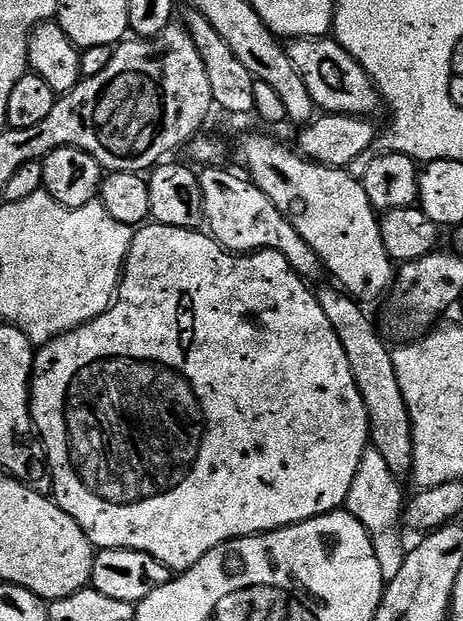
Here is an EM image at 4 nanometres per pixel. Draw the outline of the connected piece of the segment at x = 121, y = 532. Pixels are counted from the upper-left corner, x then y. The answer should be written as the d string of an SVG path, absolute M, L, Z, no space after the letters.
M146 224L146 225L143 225L143 226L142 226L142 227L141 227L141 228L138 228L138 229L135 229L135 231L134 231L134 239L133 239L133 240L132 240L132 244L131 244L131 245L130 245L130 251L129 251L129 252L128 252L128 256L127 256L127 257L126 257L126 265L125 265L125 267L124 267L124 269L123 269L123 272L122 272L122 281L121 281L121 283L120 283L120 285L119 285L119 287L118 287L118 292L117 292L117 295L116 295L116 301L115 301L115 302L114 302L114 303L113 303L113 305L111 305L111 307L110 307L110 309L109 309L109 310L106 310L106 311L104 311L104 312L103 312L103 314L101 314L101 316L99 316L99 317L98 317L98 318L94 318L94 319L93 319L93 320L91 320L91 322L85 322L85 323L84 323L84 324L83 324L83 325L82 325L82 326L78 326L78 327L76 327L76 329L74 329L74 330L70 330L70 331L69 331L69 332L67 332L67 334L61 334L61 335L60 335L60 337L59 337L59 338L54 338L54 339L53 339L53 340L52 340L52 341L50 341L50 342L48 342L48 343L45 343L45 345L43 345L43 346L42 346L42 347L41 347L41 349L39 349L39 350L38 350L38 351L37 351L37 353L35 353L35 355L34 355L34 373L33 373L33 374L31 374L31 376L30 376L30 416L31 416L31 419L32 419L32 421L33 421L33 423L34 423L34 428L35 428L35 431L36 431L36 434L37 434L37 437L38 437L38 438L39 438L39 439L40 439L40 442L41 442L41 438L40 438L40 437L42 437L42 442L43 442L43 444L44 444L44 445L46 445L46 458L47 458L47 459L46 459L46 458L45 458L45 461L46 461L46 462L47 462L47 463L48 463L48 478L49 478L49 474L50 474L50 478L51 478L51 480L52 480L52 481L54 481L54 491L52 491L52 497L53 497L53 499L54 499L54 501L55 501L55 502L57 502L57 504L58 504L58 507L59 507L59 508L61 508L61 509L62 509L62 510L63 510L63 511L64 511L64 512L68 512L68 516L72 516L72 520L76 520L76 524L80 524L80 528L81 528L81 529L82 529L82 531L83 531L83 532L85 532L85 534L86 534L86 535L87 535L87 536L88 536L88 540L89 540L89 541L90 541L90 542L91 542L91 544L92 544L92 545L94 545L94 546L95 546L95 548L97 548L97 549L98 549L98 550L107 550L107 549L108 549L108 548L124 548L124 549L125 549L125 550L135 550L135 551L136 551L136 552L148 552L148 556L152 556L152 557L153 557L153 558L155 558L155 559L156 559L156 560L160 560L160 564L164 564L164 565L165 565L165 566L167 566L167 568L169 568L169 570L170 570L170 571L171 571L171 572L181 572L181 571L184 571L184 570L187 570L187 569L188 569L188 568L192 568L192 564L200 564L200 560L204 560L204 556L208 556L208 552L212 552L212 548L216 548L216 547L217 547L217 546L219 546L219 545L220 545L220 544L224 544L224 543L225 543L225 542L231 542L231 541L232 541L232 540L236 540L236 539L237 539L237 538L251 538L251 537L252 537L252 535L254 535L254 534L266 534L266 533L267 533L267 532L268 532L268 531L269 531L269 530L279 530L279 529L280 529L280 528L284 528L284 527L285 527L285 526L291 526L291 525L292 525L292 524L296 524L296 523L297 523L297 522L303 522L303 521L304 521L304 520L312 520L312 519L313 519L313 518L315 518L315 517L316 517L316 516L320 516L320 515L321 515L321 514L327 514L327 513L328 513L328 512L332 512L332 511L333 511L333 510L341 510L341 509L343 509L343 507L345 507L345 504L346 504L346 497L347 497L347 496L348 496L348 492L349 492L349 491L350 491L350 489L351 489L351 488L352 488L352 480L356 480L356 472L357 472L357 471L358 471L358 469L359 469L359 468L360 468L360 464L361 464L361 463L362 463L362 457L363 457L363 456L364 456L364 452L365 452L365 451L366 451L366 449L367 449L367 448L368 448L368 447L369 447L369 446L370 446L370 445L371 445L371 441L370 441L370 421L369 421L369 420L368 420L368 412L367 412L367 411L366 411L366 409L365 409L365 408L364 408L364 396L360 396L360 388L359 388L359 387L358 387L358 385L357 385L357 384L356 384L356 380L355 380L355 379L354 379L354 377L353 377L353 376L352 376L352 364L348 364L348 356L347 356L347 355L346 355L346 353L345 353L345 352L344 352L344 344L340 344L340 336L336 336L336 332L335 332L335 331L334 331L334 329L333 329L333 328L332 328L332 324L328 324L328 316L324 316L324 308L320 308L320 304L319 304L319 303L318 303L318 295L317 295L317 293L315 293L315 291L314 291L314 290L313 290L313 289L312 289L312 290L311 290L311 291L310 291L310 290L309 290L309 288L308 288L308 287L306 287L306 286L309 286L309 285L307 285L307 283L306 283L306 282L305 282L305 281L304 281L304 280L303 280L303 278L301 278L301 276L300 276L300 275L298 275L298 274L297 274L297 273L296 273L296 272L295 272L295 270L293 270L293 269L292 269L292 268L291 268L291 266L290 266L290 265L289 265L289 264L288 264L288 260L287 260L287 259L286 259L286 258L285 258L285 257L284 257L284 255L282 255L282 254L281 254L281 253L280 253L280 252L276 252L276 251L275 251L275 250L259 250L259 251L257 251L257 252L255 252L255 253L252 253L252 254L232 254L232 253L230 253L230 251L229 251L229 250L226 250L226 249L225 249L225 248L223 248L223 246L222 246L222 245L221 245L221 244L220 244L220 243L219 243L219 242L216 242L216 241L214 241L214 239L213 239L213 237L211 237L211 235L210 235L210 234L209 234L209 233L206 233L206 232L199 232L199 231L196 231L196 230L185 230L185 229L184 229L184 228L172 228L172 227L171 227L171 226L159 226L159 225L157 225L157 224Z

